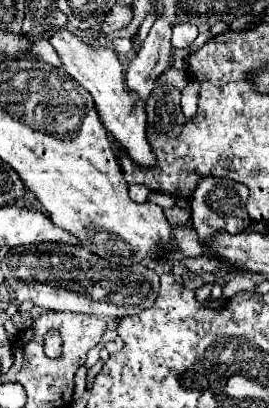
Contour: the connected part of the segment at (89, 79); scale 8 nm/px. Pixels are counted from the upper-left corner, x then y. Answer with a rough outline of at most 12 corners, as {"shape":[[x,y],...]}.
{"shape":[[66,28],[50,44],[64,70],[90,92],[112,140],[138,166],[156,156],[144,102],[124,90],[108,48]]}

